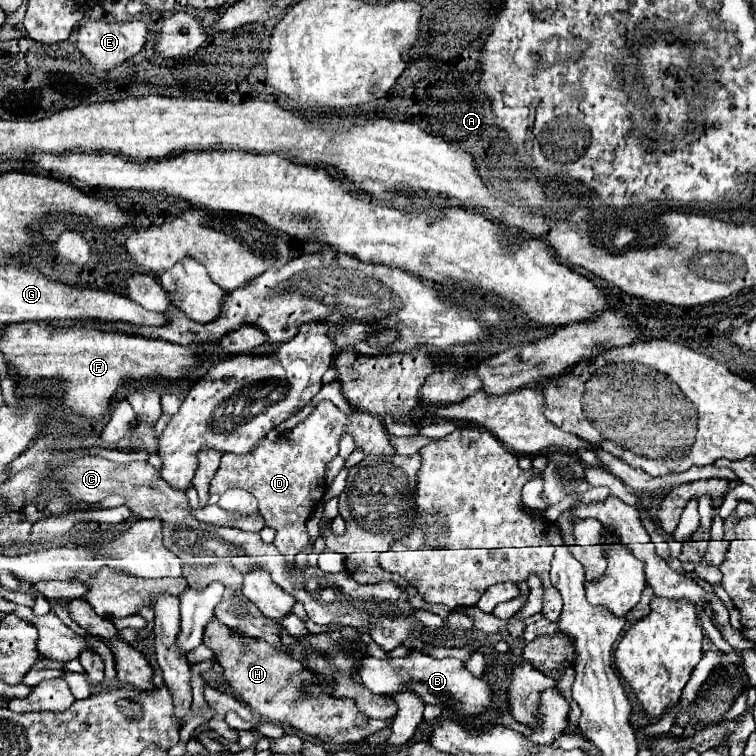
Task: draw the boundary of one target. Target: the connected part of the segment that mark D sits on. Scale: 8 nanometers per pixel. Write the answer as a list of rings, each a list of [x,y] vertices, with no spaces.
[[[326,400],[320,402],[304,422],[296,424],[292,430],[280,434],[274,440],[266,436],[264,440],[260,440],[260,444],[256,444],[252,452],[240,456],[230,452],[222,454],[220,468],[216,470],[210,484],[210,494],[220,496],[230,488],[242,488],[254,494],[266,526],[276,530],[274,546],[280,550],[280,554],[296,556],[310,542],[306,520],[326,492],[326,464],[336,456],[338,440],[344,432],[350,432],[356,446],[360,446],[366,454],[394,454],[392,446],[388,444],[384,424],[378,418],[366,412],[354,412],[352,416],[346,416]]]

